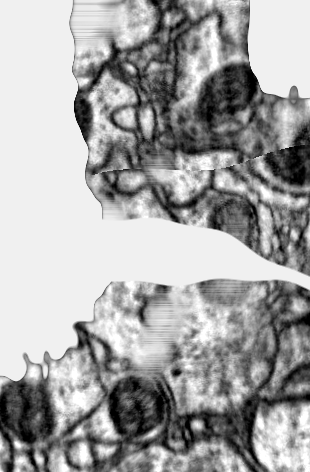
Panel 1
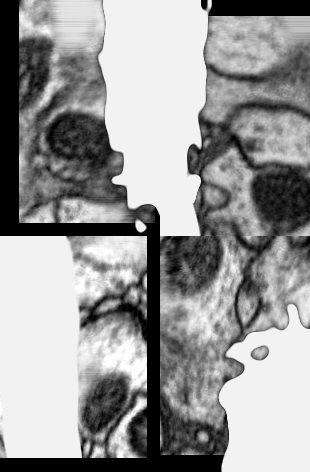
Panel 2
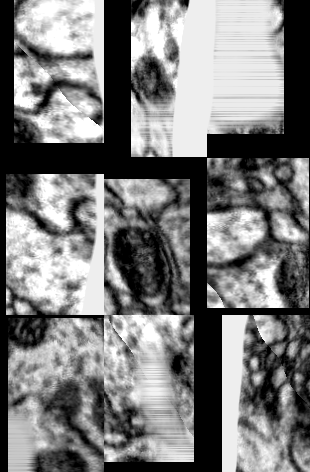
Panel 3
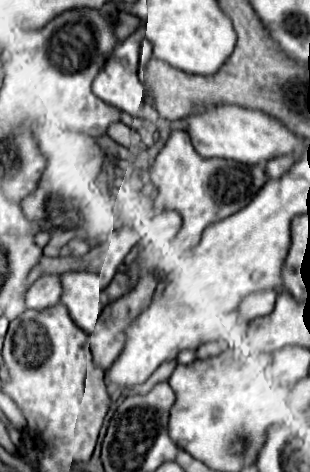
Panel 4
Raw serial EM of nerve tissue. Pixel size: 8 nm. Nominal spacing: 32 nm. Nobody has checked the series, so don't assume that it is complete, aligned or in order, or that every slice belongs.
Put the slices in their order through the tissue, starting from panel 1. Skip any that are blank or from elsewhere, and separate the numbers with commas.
1, 2, 3, 4

